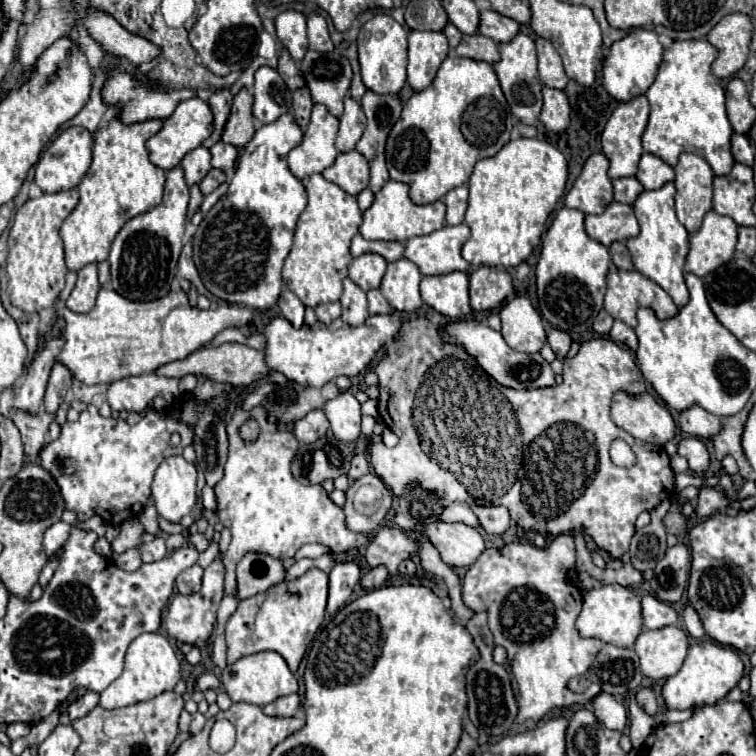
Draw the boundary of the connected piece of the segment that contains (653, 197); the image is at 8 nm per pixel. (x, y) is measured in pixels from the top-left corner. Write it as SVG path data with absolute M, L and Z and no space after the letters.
M673 181L665 183L659 189L653 191L641 191L637 201L633 203L641 233L637 237L627 239L627 249L631 253L633 265L639 273L643 273L645 277L649 277L651 281L655 281L659 287L663 287L667 291L667 295L675 301L675 305L685 305L689 301L689 291L685 287L685 279L683 279L683 265L685 265L685 255L689 249L689 233L687 229L679 223L677 215L675 215L675 185Z

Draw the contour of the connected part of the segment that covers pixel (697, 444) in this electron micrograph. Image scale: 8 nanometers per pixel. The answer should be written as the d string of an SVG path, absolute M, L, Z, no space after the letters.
M683 437L679 441L677 453L689 461L689 469L693 473L703 473L707 469L707 465L709 465L707 445L699 437Z

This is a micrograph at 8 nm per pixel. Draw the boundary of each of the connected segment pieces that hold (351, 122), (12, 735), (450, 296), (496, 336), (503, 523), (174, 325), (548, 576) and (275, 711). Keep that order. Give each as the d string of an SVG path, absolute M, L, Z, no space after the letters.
M345 97L345 111L335 141L337 149L339 151L355 149L355 143L359 141L363 131L365 131L365 115L361 111L361 105L353 97Z
M11 723L11 725L7 725L7 737L11 739L11 741L15 741L15 739L19 739L19 737L25 737L25 735L29 735L29 725L27 723Z
M463 271L423 277L421 297L427 305L449 319L461 319L471 313L469 307L469 277Z
M451 321L443 327L445 335L455 339L457 345L461 345L477 363L479 367L493 377L503 387L513 389L537 389L537 387L549 387L555 383L555 375L551 365L541 357L541 353L521 353L511 349L499 331L491 329L487 323L481 321Z
M471 505L471 511L477 515L481 527L489 535L501 535L509 527L509 511L501 505L497 507L481 507L481 505Z
M101 289L89 313L73 313L67 307L57 309L55 319L65 319L65 345L57 361L87 385L113 383L121 377L151 373L165 363L187 359L225 329L257 325L255 315L255 309L239 305L219 305L217 309L191 307L183 289L171 289L167 297L155 301L131 301L113 289Z
M561 533L545 547L509 543L501 549L485 549L463 577L463 603L473 611L487 609L494 645L507 649L506 668L519 703L519 719L515 720L518 724L530 719L539 721L545 713L563 707L567 703L565 693L575 695L575 705L585 705L601 693L599 685L589 685L585 693L567 689L569 679L583 675L603 647L599 639L581 637L575 627L583 593L569 581L567 573L573 565L573 535Z
M293 693L293 695L279 697L273 703L265 705L263 711L265 711L265 715L273 715L273 717L291 717L299 711L299 695Z

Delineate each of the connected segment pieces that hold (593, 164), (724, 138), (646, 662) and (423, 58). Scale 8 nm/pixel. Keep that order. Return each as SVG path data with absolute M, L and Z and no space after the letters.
M593 153L569 189L565 207L573 207L583 213L603 213L603 209L613 201L613 185L607 169L607 157L603 153Z
M707 39L673 41L663 51L657 77L647 89L651 105L649 123L643 131L643 149L661 157L671 167L677 163L679 153L689 151L705 157L715 175L727 175L733 165L729 141L733 127L725 113L725 93L717 77L711 71L711 63L717 57L717 49Z
M667 625L655 631L645 629L635 641L641 671L655 681L675 675L687 657L687 649L687 633L677 625Z
M435 31L409 33L407 83L413 87L413 91L423 91L425 87L431 85L447 53L449 53L449 45L443 33L435 33Z

